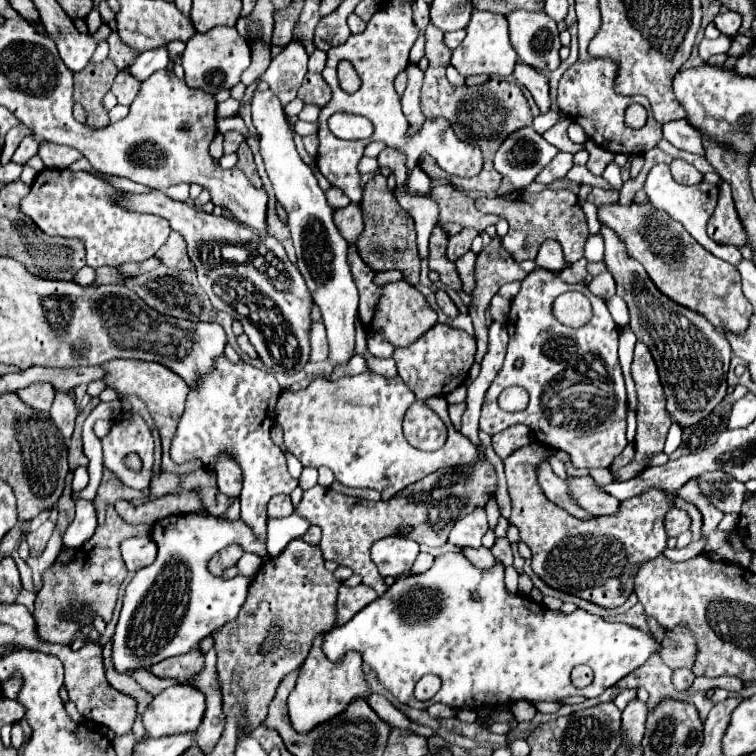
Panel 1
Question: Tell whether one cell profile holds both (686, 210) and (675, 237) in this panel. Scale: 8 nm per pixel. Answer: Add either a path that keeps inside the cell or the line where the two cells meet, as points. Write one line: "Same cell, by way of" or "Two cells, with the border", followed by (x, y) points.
Two cells, with the border (665, 211), (668, 212), (668, 215), (673, 220), (680, 222), (683, 225), (684, 231), (687, 231), (688, 235), (691, 235), (692, 239), (696, 240)

